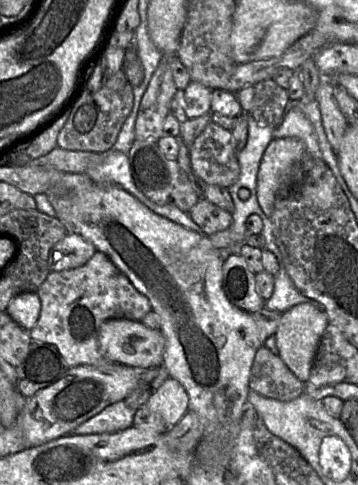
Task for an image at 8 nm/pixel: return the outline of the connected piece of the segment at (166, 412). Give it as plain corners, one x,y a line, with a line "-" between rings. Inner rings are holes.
169,376
144,406
160,414
170,428
188,411
189,396
182,384

